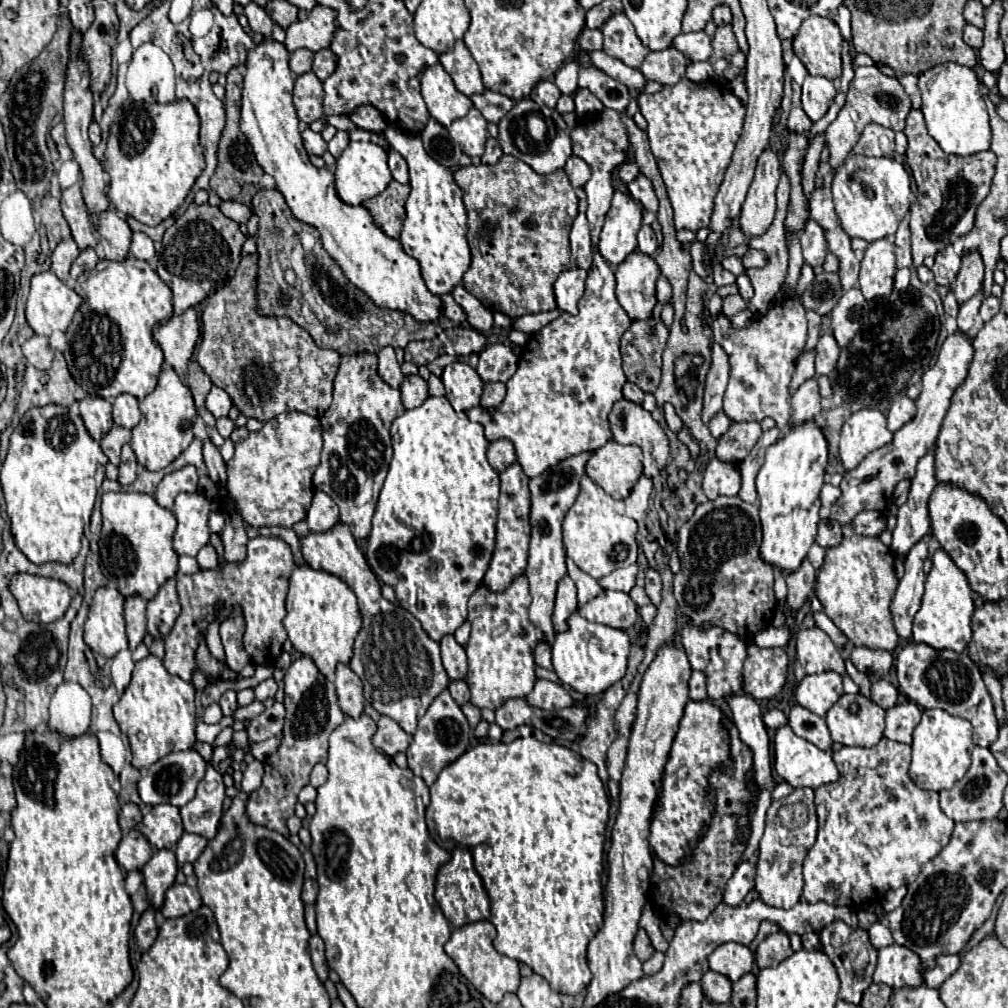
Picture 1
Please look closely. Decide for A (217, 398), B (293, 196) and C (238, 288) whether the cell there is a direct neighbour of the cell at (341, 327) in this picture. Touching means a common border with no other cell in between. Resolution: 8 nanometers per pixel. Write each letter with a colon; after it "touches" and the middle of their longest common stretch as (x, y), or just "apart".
A: apart
B: touches (341, 267)
C: touches (286, 316)

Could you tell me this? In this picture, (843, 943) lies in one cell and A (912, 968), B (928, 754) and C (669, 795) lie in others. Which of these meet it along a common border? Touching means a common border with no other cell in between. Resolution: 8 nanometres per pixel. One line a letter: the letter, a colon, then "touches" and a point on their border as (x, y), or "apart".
A: touches (875, 966)
B: apart
C: apart

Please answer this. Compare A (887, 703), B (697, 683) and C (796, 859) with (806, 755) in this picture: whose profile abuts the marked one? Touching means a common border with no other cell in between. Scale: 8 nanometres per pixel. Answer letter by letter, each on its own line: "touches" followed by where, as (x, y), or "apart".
A: apart
B: apart
C: touches (805, 786)

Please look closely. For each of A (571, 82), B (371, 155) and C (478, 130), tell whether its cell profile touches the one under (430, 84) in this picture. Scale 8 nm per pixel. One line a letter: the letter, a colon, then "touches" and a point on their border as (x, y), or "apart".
A: apart
B: apart
C: touches (460, 116)

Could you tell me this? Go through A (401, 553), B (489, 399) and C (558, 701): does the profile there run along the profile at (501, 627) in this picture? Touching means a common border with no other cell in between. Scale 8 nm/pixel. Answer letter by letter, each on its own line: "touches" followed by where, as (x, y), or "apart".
A: touches (469, 599)
B: apart
C: touches (532, 688)

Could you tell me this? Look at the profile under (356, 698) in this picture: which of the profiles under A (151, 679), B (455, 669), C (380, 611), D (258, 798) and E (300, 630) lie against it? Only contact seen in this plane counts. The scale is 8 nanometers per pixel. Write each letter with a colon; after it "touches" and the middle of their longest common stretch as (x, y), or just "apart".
A: apart
B: apart
C: touches (359, 680)
D: touches (337, 699)
E: touches (336, 668)

